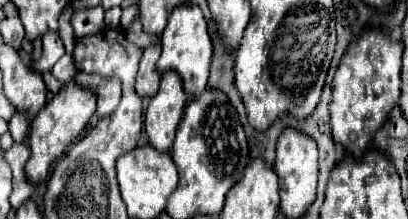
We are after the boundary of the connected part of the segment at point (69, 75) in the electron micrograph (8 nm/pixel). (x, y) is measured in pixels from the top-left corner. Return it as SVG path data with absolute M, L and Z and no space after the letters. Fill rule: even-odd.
M67 53L67 55L65 55L65 57L51 69L51 73L53 73L53 77L55 77L57 81L68 81L74 78L78 71L75 65L73 65L71 55Z

